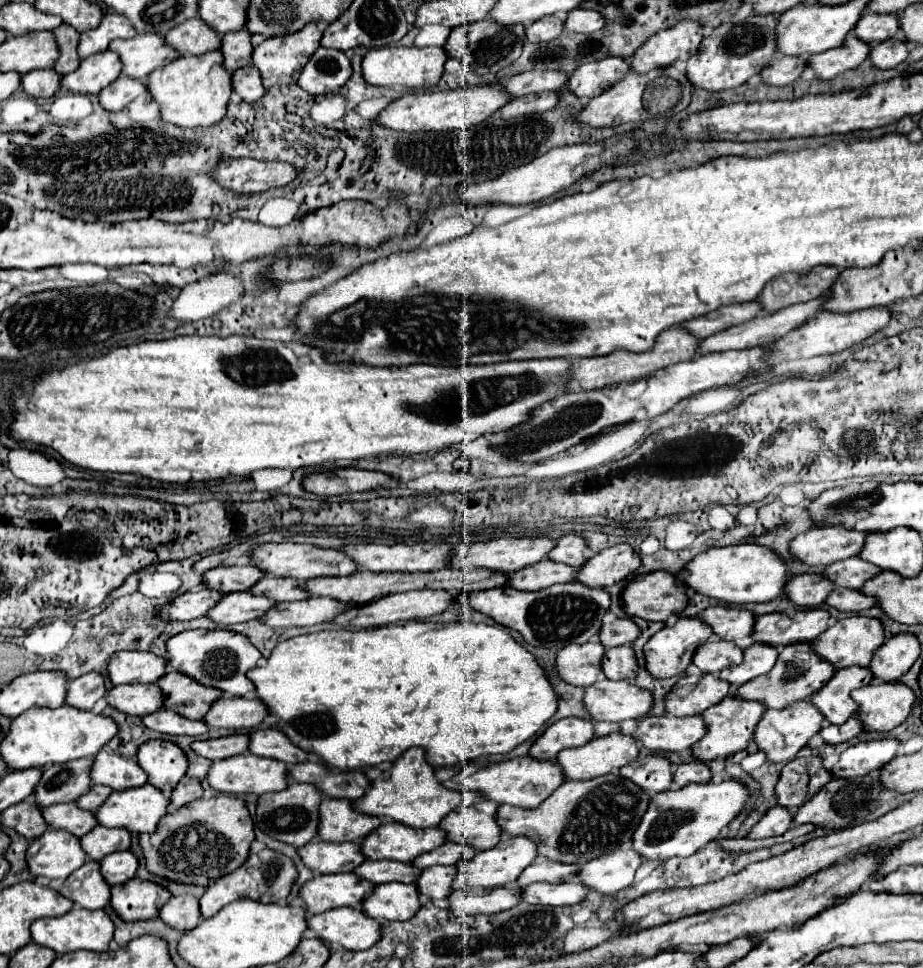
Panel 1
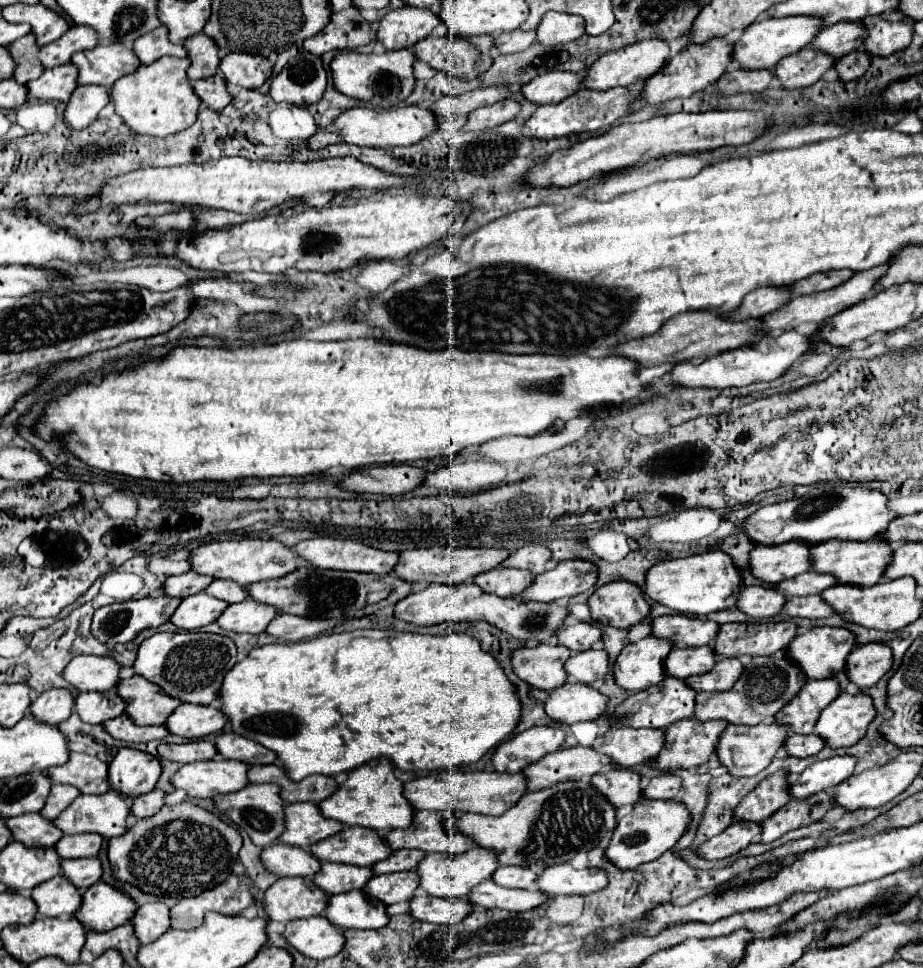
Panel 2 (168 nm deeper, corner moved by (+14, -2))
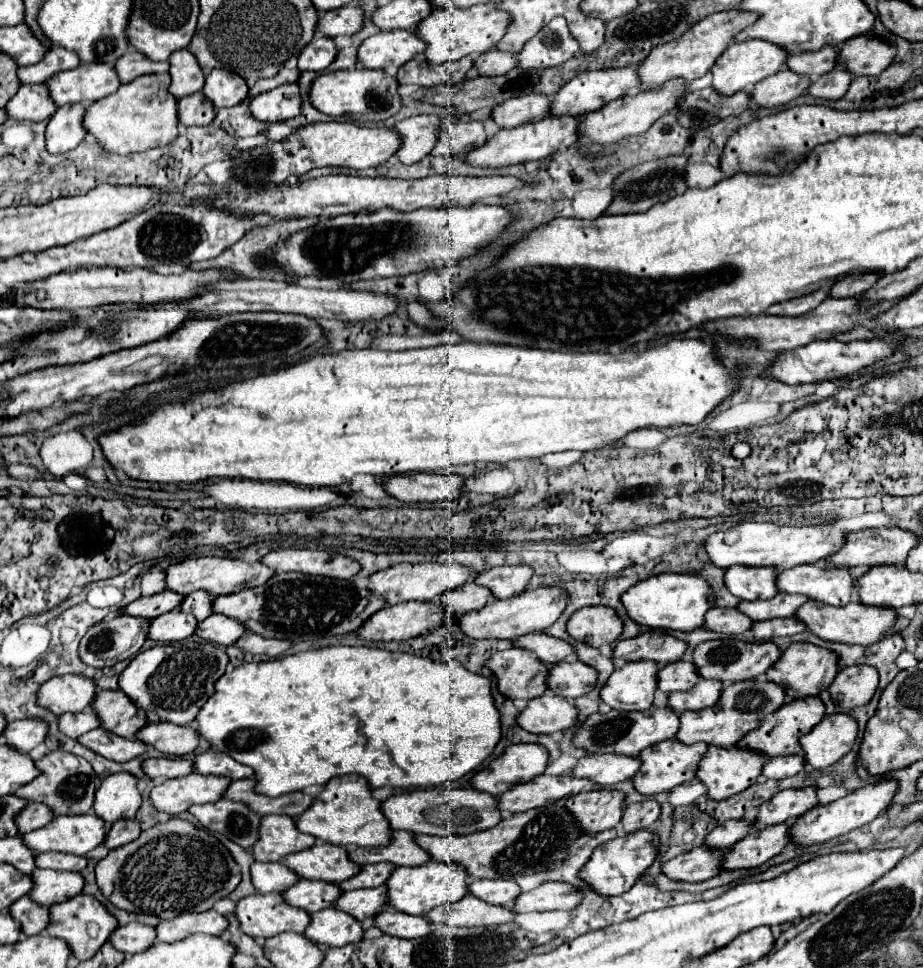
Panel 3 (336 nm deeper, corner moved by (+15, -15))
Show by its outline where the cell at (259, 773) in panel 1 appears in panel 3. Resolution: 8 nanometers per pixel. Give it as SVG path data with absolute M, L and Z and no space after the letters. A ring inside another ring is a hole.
M192 772L184 778L166 780L164 784L154 786L150 792L150 800L156 806L156 810L174 816L188 810L192 804L206 804L224 798L228 784L230 782L222 776L218 778Z

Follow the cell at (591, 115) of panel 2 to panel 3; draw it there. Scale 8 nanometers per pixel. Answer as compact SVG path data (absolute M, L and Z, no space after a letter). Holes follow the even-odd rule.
M548 116L540 122L530 122L512 130L502 128L500 132L496 132L488 144L484 144L482 148L476 148L468 154L466 162L472 166L482 166L482 168L502 168L502 166L512 166L512 164L522 164L522 162L530 162L530 160L542 160L558 150L566 150L570 148L578 138L576 132L580 132L580 120L584 120L584 116Z

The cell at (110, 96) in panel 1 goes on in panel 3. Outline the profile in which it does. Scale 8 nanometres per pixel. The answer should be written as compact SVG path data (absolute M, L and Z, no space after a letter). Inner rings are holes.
M66 104L58 108L46 128L46 148L52 154L74 150L88 132L84 132L84 104Z

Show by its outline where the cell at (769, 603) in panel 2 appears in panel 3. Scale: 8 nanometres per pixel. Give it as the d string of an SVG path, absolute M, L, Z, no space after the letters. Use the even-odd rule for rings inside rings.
M710 608L706 614L706 626L724 634L744 634L752 624L754 620L748 620L748 616L736 612L736 608Z

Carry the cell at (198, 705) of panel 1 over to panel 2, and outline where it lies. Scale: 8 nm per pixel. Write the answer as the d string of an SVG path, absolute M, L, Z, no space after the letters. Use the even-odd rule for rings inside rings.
M139 675L119 679L117 695L127 703L125 715L135 725L163 725L169 713L179 705L177 699L169 699L157 685L141 679Z

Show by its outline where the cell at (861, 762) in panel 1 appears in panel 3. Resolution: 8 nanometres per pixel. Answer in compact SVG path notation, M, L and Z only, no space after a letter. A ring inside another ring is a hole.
M798 788L798 790L782 790L772 800L760 806L760 814L756 816L756 828L764 828L764 824L780 824L788 822L788 818L802 816L818 804L818 788Z

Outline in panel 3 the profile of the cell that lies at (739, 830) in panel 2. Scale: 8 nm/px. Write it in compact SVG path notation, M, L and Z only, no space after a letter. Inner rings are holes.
M694 848L674 860L668 860L662 864L662 872L672 880L684 880L684 882L704 882L720 874L716 870L716 864L720 864L720 856L724 852L716 852L714 848Z

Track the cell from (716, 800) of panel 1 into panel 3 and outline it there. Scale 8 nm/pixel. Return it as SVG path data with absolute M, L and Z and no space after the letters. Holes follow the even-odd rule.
M652 830L630 832L622 838L614 838L602 846L598 846L588 860L588 864L580 870L580 878L586 880L596 892L602 896L618 896L630 890L636 880L650 868L650 864L658 858L658 836Z

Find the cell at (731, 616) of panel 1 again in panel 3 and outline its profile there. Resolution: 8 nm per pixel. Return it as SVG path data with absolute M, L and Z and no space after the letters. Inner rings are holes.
M644 632L630 640L620 640L614 646L614 658L622 656L626 660L654 660L654 662L676 662L680 660L688 650L688 644L668 632Z

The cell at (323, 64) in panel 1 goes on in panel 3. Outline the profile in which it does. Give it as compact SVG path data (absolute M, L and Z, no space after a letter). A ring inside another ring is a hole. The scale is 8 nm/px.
M298 82L282 84L270 92L258 94L250 102L250 112L262 122L284 122L302 112L302 96Z

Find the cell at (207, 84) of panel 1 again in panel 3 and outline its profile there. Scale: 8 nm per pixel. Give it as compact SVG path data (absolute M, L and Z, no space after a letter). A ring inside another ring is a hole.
M168 72L166 74L146 74L128 84L122 84L118 92L88 106L84 116L84 126L104 150L116 154L134 154L150 150L156 146L168 146L178 138L178 100L168 92Z

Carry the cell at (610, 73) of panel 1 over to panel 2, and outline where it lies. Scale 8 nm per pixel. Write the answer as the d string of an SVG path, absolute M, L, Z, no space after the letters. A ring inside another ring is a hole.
M549 71L531 79L529 83L521 85L519 93L535 103L535 105L553 105L563 101L565 97L573 95L573 91L581 89L581 75L563 73L563 71Z

